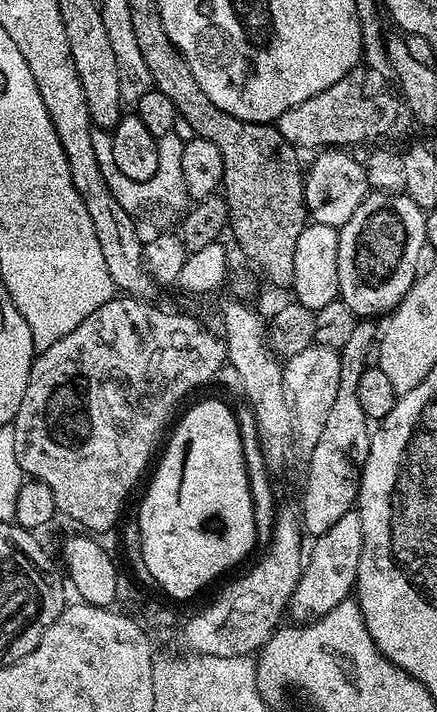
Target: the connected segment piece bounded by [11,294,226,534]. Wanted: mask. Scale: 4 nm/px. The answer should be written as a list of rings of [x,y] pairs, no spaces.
[[[127,294],[113,295],[112,299],[107,300],[107,302],[102,306],[98,306],[98,310],[94,310],[94,314],[90,314],[90,318],[86,318],[82,322],[78,322],[77,328],[70,330],[70,334],[66,334],[66,338],[58,338],[58,342],[54,342],[54,346],[50,346],[50,350],[39,353],[39,355],[33,359],[32,369],[30,370],[30,378],[28,379],[28,385],[26,386],[26,394],[22,394],[22,406],[18,406],[18,414],[16,415],[14,423],[11,425],[12,433],[14,434],[14,450],[16,451],[18,462],[20,463],[21,473],[27,474],[33,480],[41,480],[42,482],[46,482],[46,486],[50,486],[50,490],[54,494],[54,502],[56,503],[57,509],[59,509],[63,515],[65,512],[65,514],[68,515],[74,523],[81,524],[81,526],[84,527],[81,529],[87,530],[92,534],[100,534],[96,532],[108,532],[115,526],[116,523],[116,527],[121,523],[122,515],[120,516],[120,511],[124,508],[124,499],[131,494],[132,487],[139,482],[140,475],[143,474],[144,467],[147,466],[148,459],[151,458],[152,451],[155,450],[156,443],[160,440],[160,435],[162,435],[161,440],[165,435],[166,429],[169,427],[168,419],[171,418],[172,411],[176,408],[176,403],[178,403],[179,400],[191,390],[191,388],[196,388],[199,384],[206,383],[208,379],[212,380],[213,377],[217,375],[219,369],[225,367],[226,364],[226,349],[224,347],[224,342],[223,339],[217,335],[217,333],[215,336],[215,334],[212,333],[206,325],[199,324],[199,322],[192,316],[183,316],[180,312],[163,312],[162,309],[155,308],[154,305],[148,303],[152,302],[145,302],[143,299],[135,296],[129,296]]]

